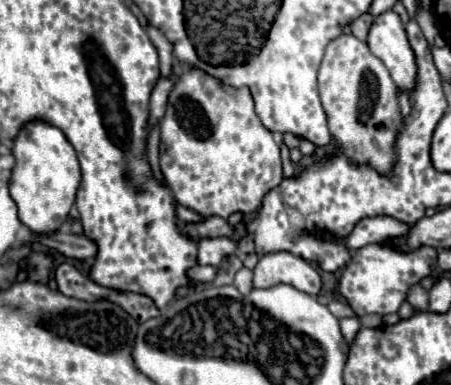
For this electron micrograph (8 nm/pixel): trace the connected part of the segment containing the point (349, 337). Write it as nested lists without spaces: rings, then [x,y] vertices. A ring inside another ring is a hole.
[[[357,316],[351,317],[351,318],[344,318],[340,320],[340,328],[341,332],[348,344],[350,344],[357,332],[360,329],[360,321]]]

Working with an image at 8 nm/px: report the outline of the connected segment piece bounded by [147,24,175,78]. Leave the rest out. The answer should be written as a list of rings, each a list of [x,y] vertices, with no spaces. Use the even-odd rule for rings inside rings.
[[[151,24],[147,28],[147,36],[149,36],[149,40],[153,42],[153,46],[155,46],[157,54],[159,54],[161,78],[169,78],[173,74],[173,60],[175,60],[173,58],[173,46],[171,46],[171,42],[157,28],[153,28]]]

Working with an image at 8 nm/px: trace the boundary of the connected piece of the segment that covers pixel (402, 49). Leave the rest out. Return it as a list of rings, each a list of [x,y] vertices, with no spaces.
[[[393,10],[375,16],[369,28],[367,46],[387,66],[391,78],[401,90],[411,90],[415,86],[417,62],[409,46],[403,22]]]

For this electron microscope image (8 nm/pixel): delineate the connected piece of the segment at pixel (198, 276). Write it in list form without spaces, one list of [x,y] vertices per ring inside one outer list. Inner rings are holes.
[[[195,266],[195,268],[191,268],[191,272],[187,272],[187,276],[191,276],[191,280],[195,280],[195,282],[207,282],[207,284],[211,284],[213,282],[213,278],[215,278],[215,268],[213,266]]]

